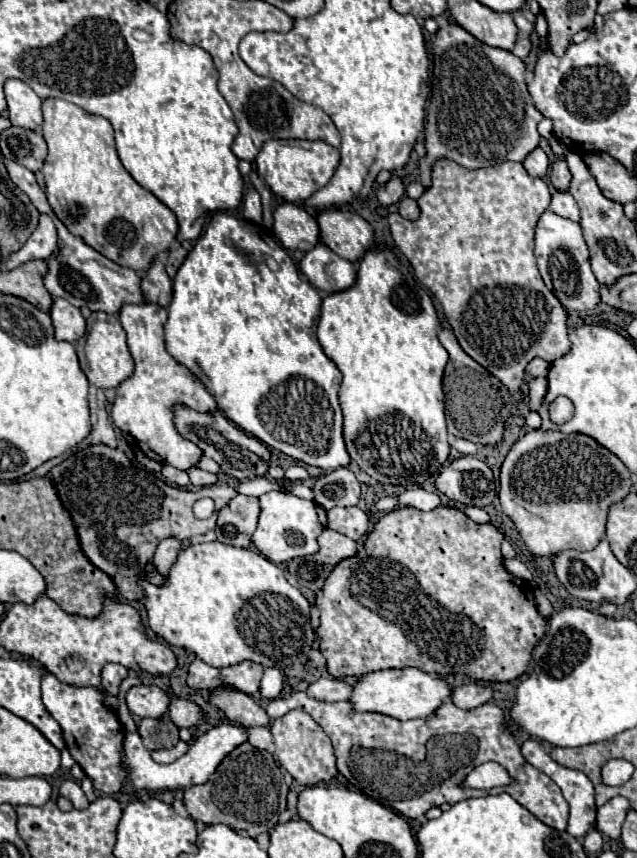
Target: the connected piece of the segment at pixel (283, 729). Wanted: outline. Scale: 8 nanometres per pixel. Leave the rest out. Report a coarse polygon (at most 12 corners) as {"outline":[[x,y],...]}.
{"outline":[[304,711],[270,725],[278,765],[300,785],[336,777],[328,735]]}

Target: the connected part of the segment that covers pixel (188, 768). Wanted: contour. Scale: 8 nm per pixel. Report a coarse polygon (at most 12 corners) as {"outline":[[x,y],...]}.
{"outline":[[240,725],[202,733],[178,761],[160,765],[126,733],[122,769],[134,789],[202,785],[246,741]]}

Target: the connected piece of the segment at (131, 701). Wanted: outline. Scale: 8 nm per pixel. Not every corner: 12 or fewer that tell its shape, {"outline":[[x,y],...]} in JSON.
{"outline":[[138,685],[126,705],[138,717],[162,717],[168,697],[160,687]]}

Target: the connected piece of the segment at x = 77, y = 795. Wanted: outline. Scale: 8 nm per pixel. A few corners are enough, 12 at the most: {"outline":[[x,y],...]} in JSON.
{"outline":[[64,781],[60,795],[70,799],[78,810],[88,807],[78,781]]}

